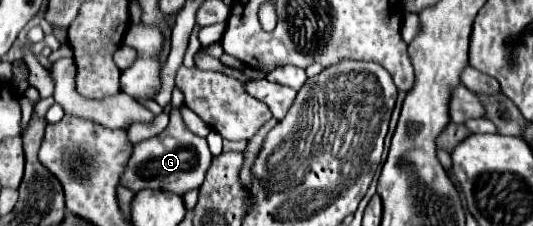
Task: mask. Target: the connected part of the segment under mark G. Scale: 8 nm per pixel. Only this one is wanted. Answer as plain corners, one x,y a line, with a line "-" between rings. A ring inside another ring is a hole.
173,108
169,114
169,126
161,134
133,146
133,154
125,166
125,172
121,174
121,186
133,192
153,188
153,190
169,190
173,194
183,196
189,190
201,188
211,158
213,156
209,152
207,140
193,134
185,126
179,108

